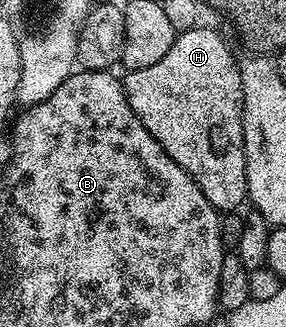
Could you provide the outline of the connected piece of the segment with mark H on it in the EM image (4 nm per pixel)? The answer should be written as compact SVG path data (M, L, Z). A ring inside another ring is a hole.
M202 25L176 32L171 49L155 61L155 65L135 67L124 72L123 86L127 105L143 121L143 129L163 145L176 163L203 189L203 197L211 201L218 213L233 211L249 194L245 134L243 133L243 81L238 56L233 56L229 43L213 27Z

